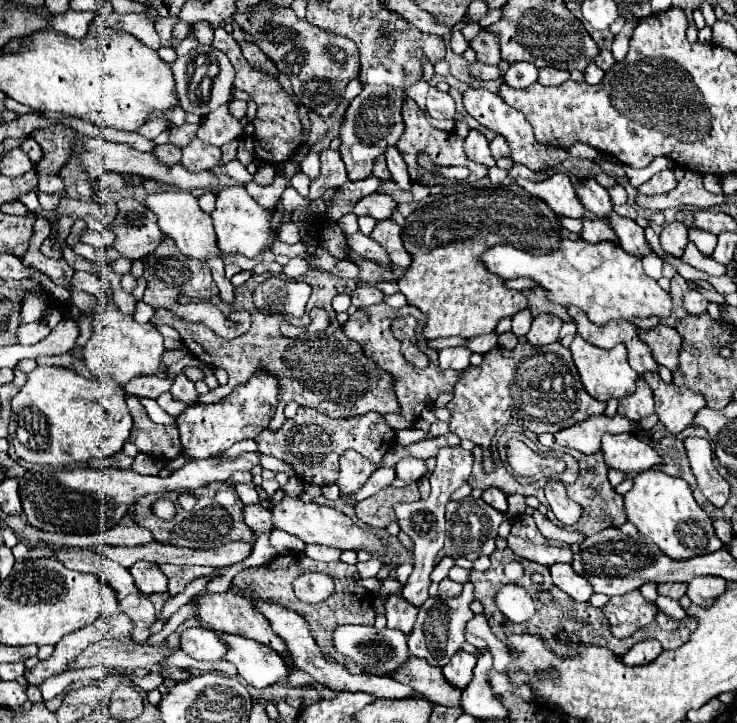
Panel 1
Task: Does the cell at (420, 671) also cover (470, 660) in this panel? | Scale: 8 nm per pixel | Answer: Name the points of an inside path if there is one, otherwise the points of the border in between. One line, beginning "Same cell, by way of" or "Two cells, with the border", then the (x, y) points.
Two cells, with the border (441, 668), (443, 676), (446, 677), (446, 679), (452, 685), (454, 685), (455, 688), (463, 690)

